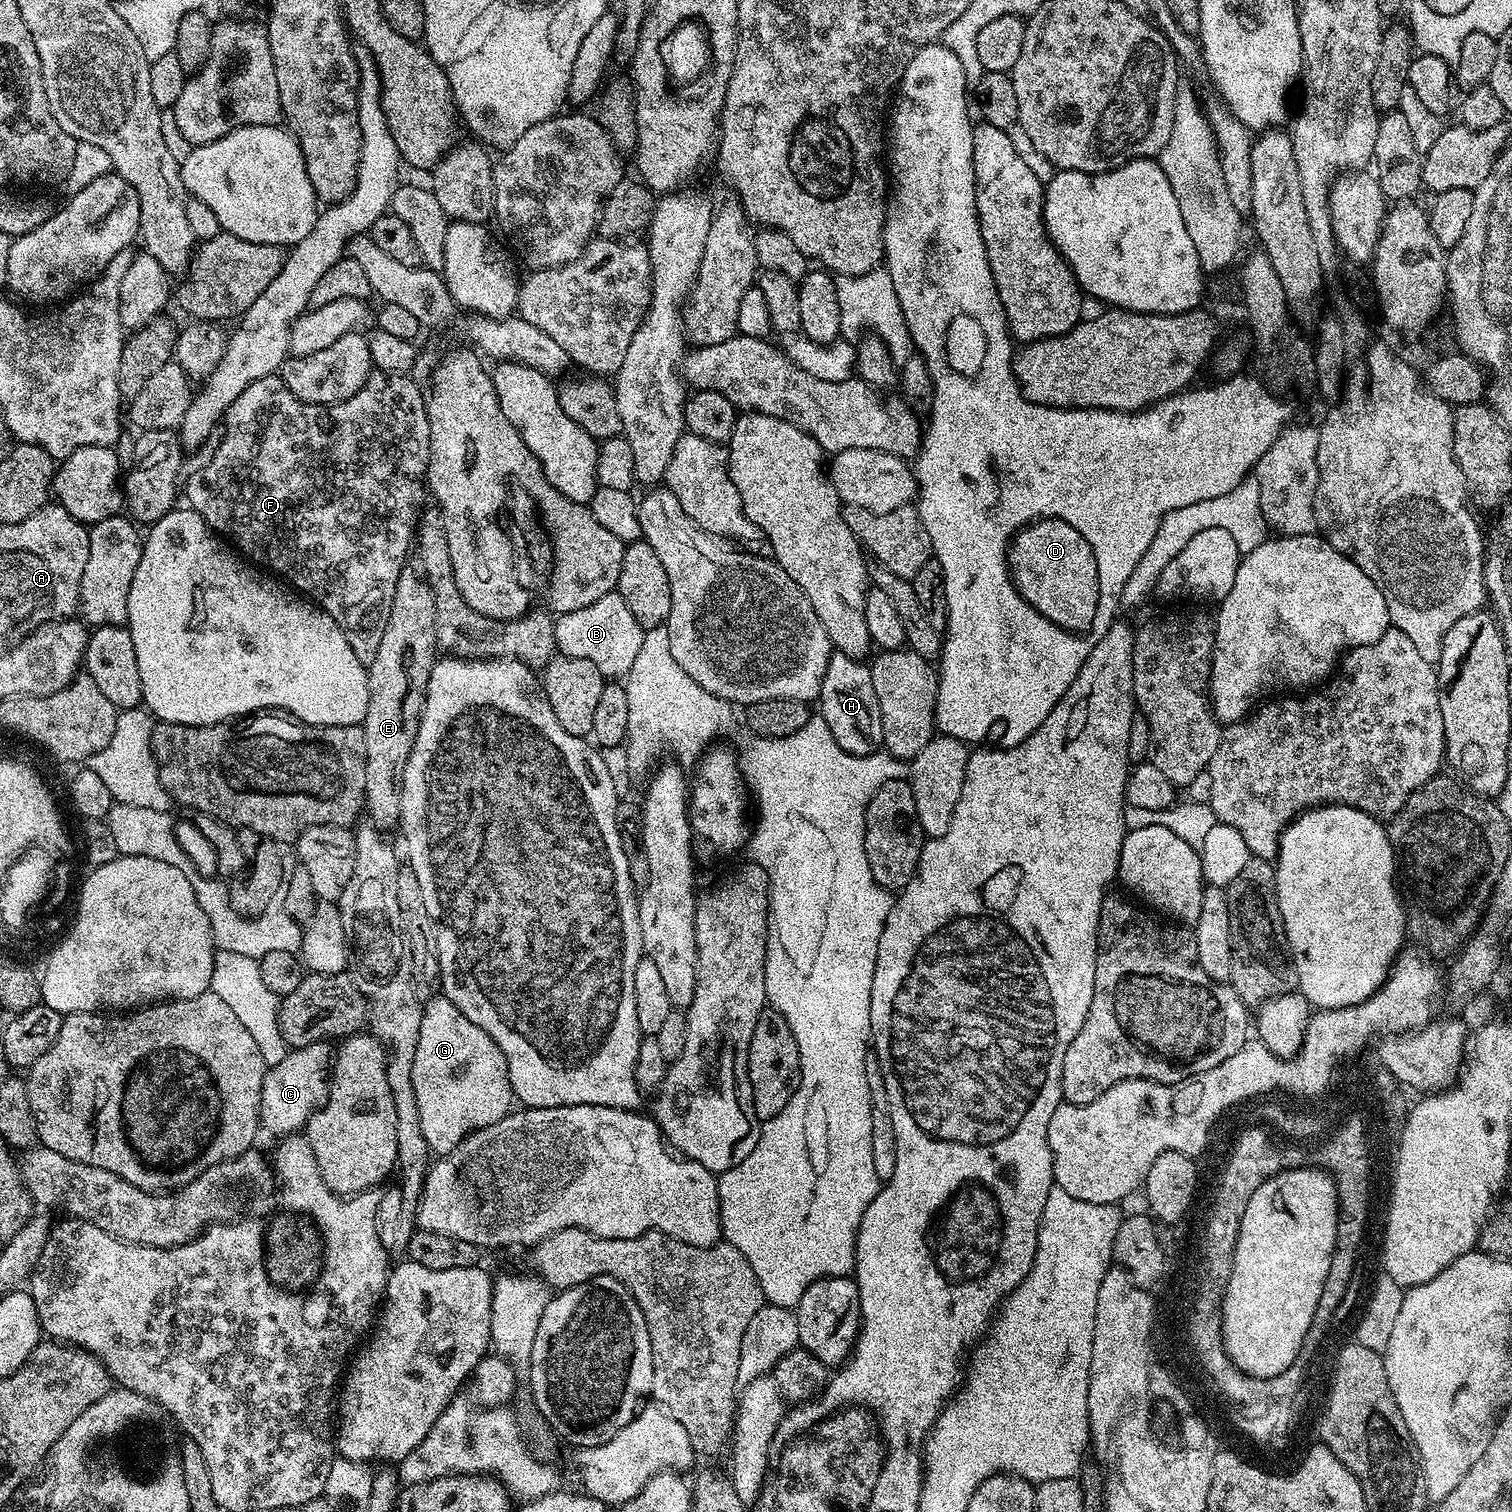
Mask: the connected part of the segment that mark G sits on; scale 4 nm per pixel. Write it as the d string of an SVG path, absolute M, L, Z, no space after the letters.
M443 994L424 1004L422 1030L418 1030L418 1046L414 1050L412 1081L414 1098L418 1102L418 1120L422 1122L422 1138L426 1138L429 1153L437 1157L453 1152L473 1132L490 1127L514 1108L508 1063L502 1050L498 1050L498 1042L494 1042L482 1026L474 1026L474 1022L470 1022L470 1018Z

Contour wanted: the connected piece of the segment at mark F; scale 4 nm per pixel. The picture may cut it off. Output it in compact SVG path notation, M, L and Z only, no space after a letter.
M373 371L362 390L354 394L354 398L337 404L307 404L290 394L286 382L279 374L258 378L258 382L246 386L246 390L242 390L242 394L234 398L227 416L222 421L224 437L221 438L220 445L213 450L208 465L188 480L187 507L202 514L204 521L221 537L231 541L253 565L263 566L269 573L283 578L295 591L315 602L326 614L330 614L330 618L334 618L334 622L338 622L338 626L346 634L346 642L350 642L350 650L354 650L358 662L365 666L374 662L374 654L378 654L378 645L382 642L382 634L390 618L390 602L394 602L396 583L400 572L406 566L407 560L404 559L408 556L408 547L411 544L413 547L414 544L414 533L422 515L420 503L423 502L424 496L426 500L430 422L426 396L423 391L420 393L419 387L421 388L421 385L411 375L399 376Z

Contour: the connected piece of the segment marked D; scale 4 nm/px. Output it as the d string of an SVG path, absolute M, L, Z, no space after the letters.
M1050 516L1024 525L1012 537L1008 546L1008 575L1020 596L1059 628L1077 634L1087 633L1091 629L1098 610L1102 570L1094 558L1094 550L1090 550L1090 542L1086 542L1086 538L1082 538L1082 534L1078 534L1078 530L1070 526L1070 522L1062 522Z

